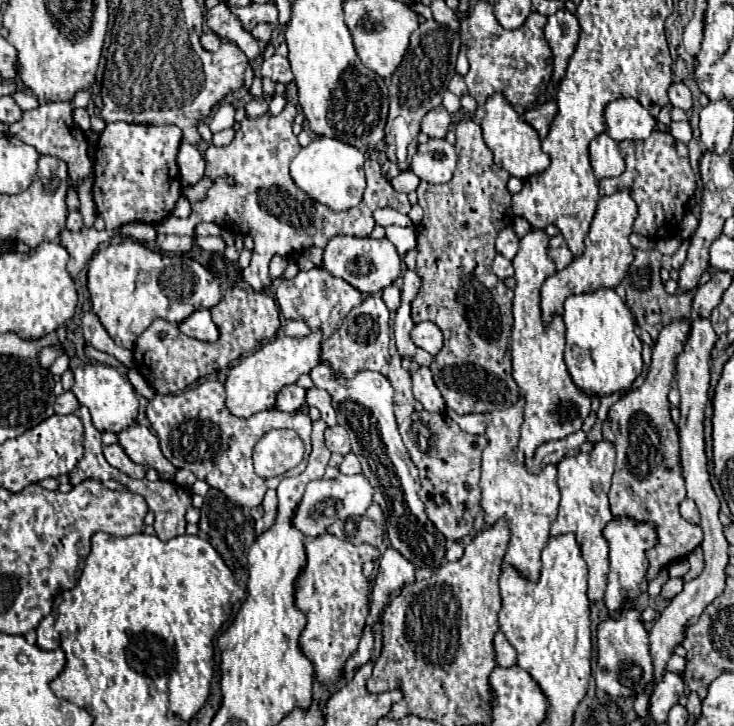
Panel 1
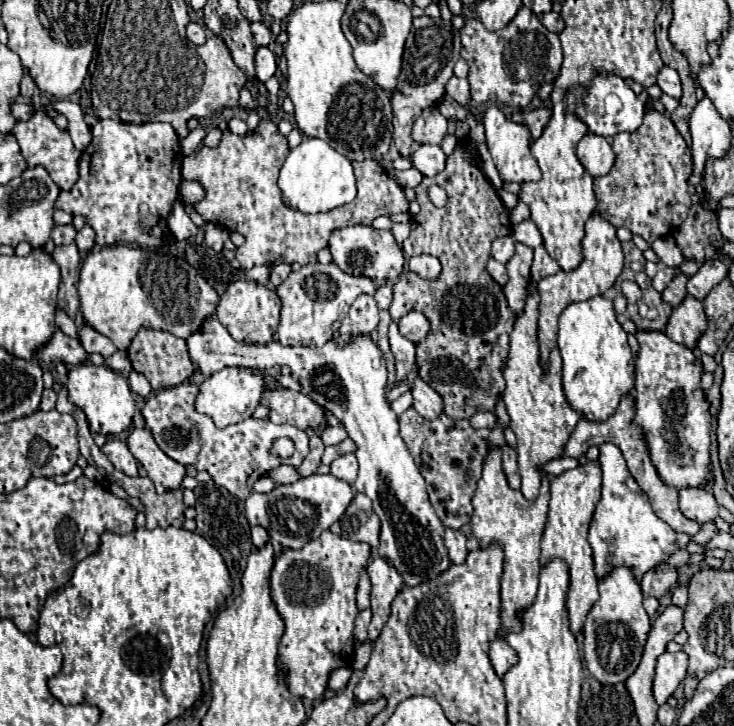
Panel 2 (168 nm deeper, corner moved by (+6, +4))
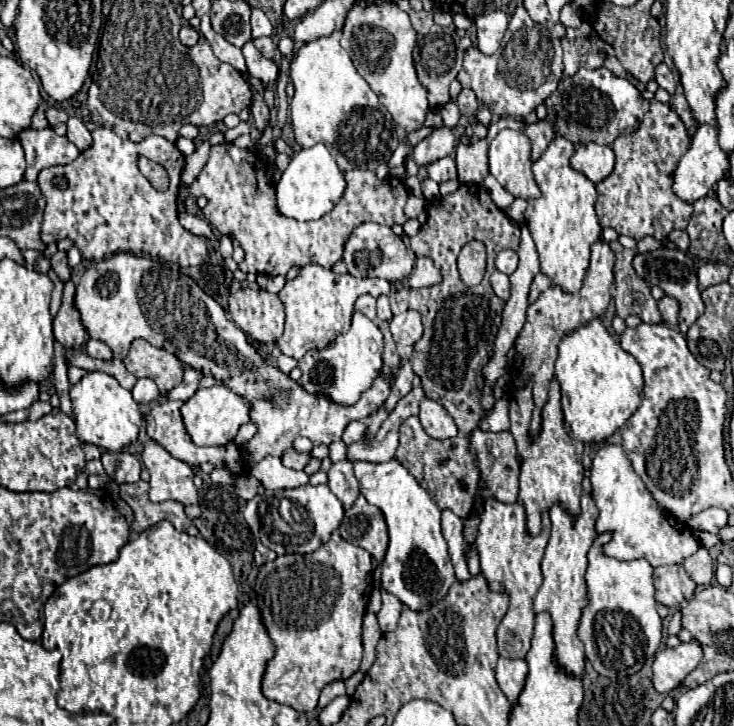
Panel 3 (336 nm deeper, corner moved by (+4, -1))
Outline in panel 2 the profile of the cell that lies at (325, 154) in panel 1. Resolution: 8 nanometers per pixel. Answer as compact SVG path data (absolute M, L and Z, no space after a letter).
M304 137L302 143L290 151L284 167L280 169L278 187L282 191L284 205L300 213L324 213L346 205L356 197L356 177L352 163L322 139L312 137Z

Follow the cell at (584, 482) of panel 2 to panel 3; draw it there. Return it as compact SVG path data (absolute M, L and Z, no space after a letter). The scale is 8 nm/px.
M582 494L580 500L580 514L570 514L562 504L554 504L550 508L552 532L550 540L542 558L542 576L544 582L534 598L534 612L548 610L554 624L554 656L562 668L572 674L584 672L584 644L578 638L578 624L584 606L588 606L588 586L586 586L586 554L596 538L594 522L598 516L598 506L590 494Z

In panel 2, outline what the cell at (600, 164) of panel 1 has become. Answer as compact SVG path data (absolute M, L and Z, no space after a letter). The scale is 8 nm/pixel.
M586 133L580 139L580 143L576 147L576 155L592 177L606 175L612 169L614 159L616 159L610 143L604 137L598 137L594 133Z

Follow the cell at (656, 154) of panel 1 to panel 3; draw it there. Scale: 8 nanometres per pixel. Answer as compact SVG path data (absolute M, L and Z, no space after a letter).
M644 100L642 108L646 114L640 128L632 136L618 136L610 144L616 154L616 166L606 180L596 184L596 214L602 228L614 228L634 240L652 236L662 242L672 230L684 230L692 214L692 204L678 198L672 190L674 168L688 152L690 138L670 106L658 100Z

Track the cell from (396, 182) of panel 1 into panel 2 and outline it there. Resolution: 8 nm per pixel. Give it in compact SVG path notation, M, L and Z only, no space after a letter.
M414 167L408 169L408 171L394 171L392 177L394 177L402 187L418 187L420 181L422 181L420 171L416 171Z

